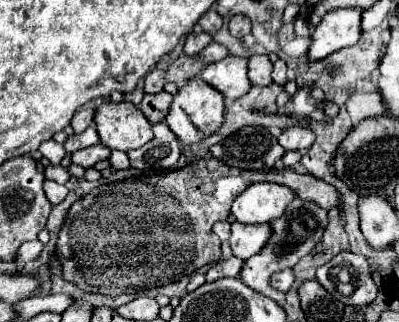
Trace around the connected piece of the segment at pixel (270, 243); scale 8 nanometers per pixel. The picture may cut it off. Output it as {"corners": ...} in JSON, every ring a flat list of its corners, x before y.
{"corners":[[295,197,287,205,287,211,283,213,283,217,279,217,275,221,269,221,269,225,271,225,271,237,267,239,267,243,263,245,263,249,259,251,259,255,249,257,249,259,243,261,243,269,239,273,239,279,247,287,251,287,251,289,255,289,255,291,271,297,273,301,279,301,279,305,283,305,285,303,285,293,273,289,269,285,269,279,271,279,273,273,279,273,283,269,289,269,289,267,297,265,301,257,305,257,307,253,311,253,311,249,319,243,319,239,321,239,321,235,325,231,327,211,319,209,319,205,313,205,309,201,301,201,299,197]]}

